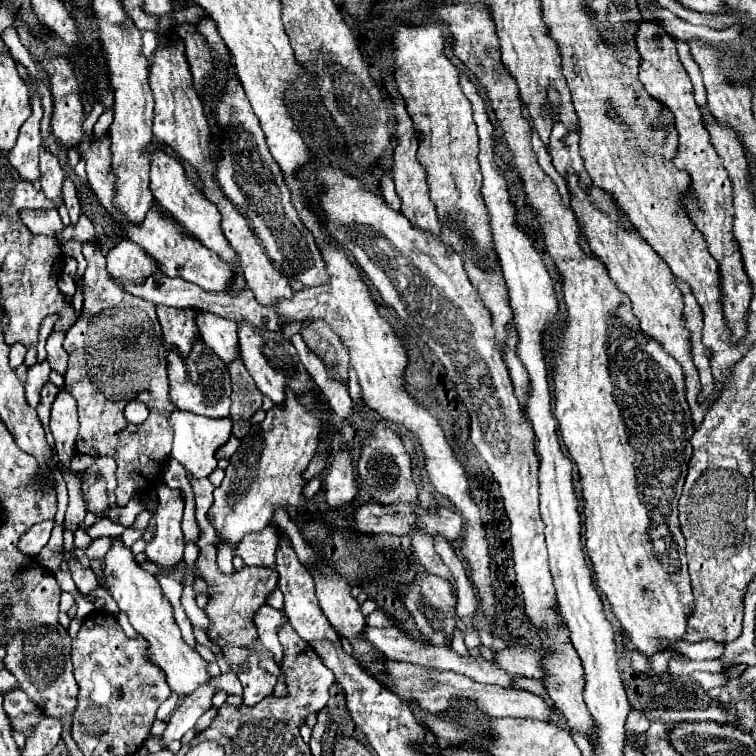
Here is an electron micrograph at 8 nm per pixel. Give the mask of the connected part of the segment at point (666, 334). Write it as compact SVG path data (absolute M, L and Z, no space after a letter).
M568 169L564 179L570 191L570 207L576 213L580 231L584 233L594 255L600 257L600 261L606 265L608 275L612 277L612 281L616 281L618 289L630 297L632 311L638 317L642 331L648 333L652 339L660 341L664 345L664 351L670 353L682 365L686 375L686 385L688 385L688 403L692 409L692 421L694 421L694 427L700 425L700 421L704 419L704 413L708 411L708 405L712 403L712 399L716 399L716 393L712 393L704 403L696 401L700 393L700 381L690 357L690 339L688 339L690 333L684 327L682 295L674 285L672 271L668 269L668 265L664 265L664 261L660 261L658 253L638 235L634 227L626 229L618 223L620 211L616 209L610 193L606 193L604 189L598 189L596 185L582 187L580 177L574 169Z

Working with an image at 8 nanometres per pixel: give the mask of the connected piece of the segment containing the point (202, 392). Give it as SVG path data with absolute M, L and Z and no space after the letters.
M202 341L194 343L194 351L188 353L188 359L182 359L180 353L176 351L168 353L168 379L170 379L170 397L178 409L212 419L222 419L230 415L232 387L228 369Z

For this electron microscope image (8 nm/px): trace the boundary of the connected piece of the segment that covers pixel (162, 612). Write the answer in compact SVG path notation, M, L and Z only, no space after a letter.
M116 537L112 549L106 553L104 563L106 563L104 573L106 573L106 583L110 587L110 595L116 599L120 611L124 611L128 615L136 633L140 633L148 641L146 659L166 675L166 683L170 685L170 689L174 693L178 693L180 697L188 697L198 687L206 685L210 681L206 661L190 645L184 643L180 629L172 617L172 605L162 595L162 589L160 589L156 577L150 575L148 571L144 571L142 567L138 567L134 555L130 553L128 547L124 547L122 539L118 539L118 537Z

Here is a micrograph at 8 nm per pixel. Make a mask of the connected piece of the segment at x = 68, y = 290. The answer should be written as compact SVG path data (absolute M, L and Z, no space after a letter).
M60 275L58 287L60 287L60 291L62 291L68 299L72 299L72 295L74 295L74 291L76 291L76 285L74 285L74 279L72 279L70 275Z

